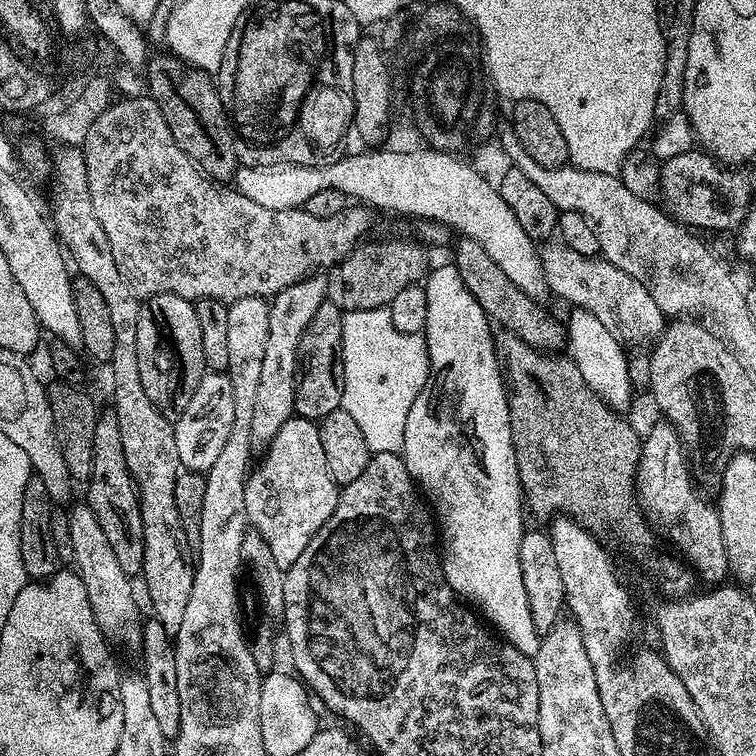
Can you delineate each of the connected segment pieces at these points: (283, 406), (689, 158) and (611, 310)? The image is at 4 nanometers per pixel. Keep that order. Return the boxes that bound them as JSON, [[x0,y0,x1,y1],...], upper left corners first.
[[253,274,329,442],[658,150,754,233],[539,242,666,345]]

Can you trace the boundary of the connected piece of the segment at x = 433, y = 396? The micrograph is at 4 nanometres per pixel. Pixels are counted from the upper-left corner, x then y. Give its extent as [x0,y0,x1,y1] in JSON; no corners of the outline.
[402,262,542,658]

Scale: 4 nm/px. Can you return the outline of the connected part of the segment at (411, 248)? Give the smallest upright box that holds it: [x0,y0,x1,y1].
[338,240,426,310]

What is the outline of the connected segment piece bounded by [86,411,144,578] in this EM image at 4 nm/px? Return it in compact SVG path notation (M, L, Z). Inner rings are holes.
M101 411L94 426L94 458L90 478L86 481L88 497L86 503L94 510L102 534L110 541L110 547L118 558L118 566L133 578L144 571L144 523L140 513L140 498L136 491L136 481L126 466L126 454L122 450L122 434L118 422L111 411Z

